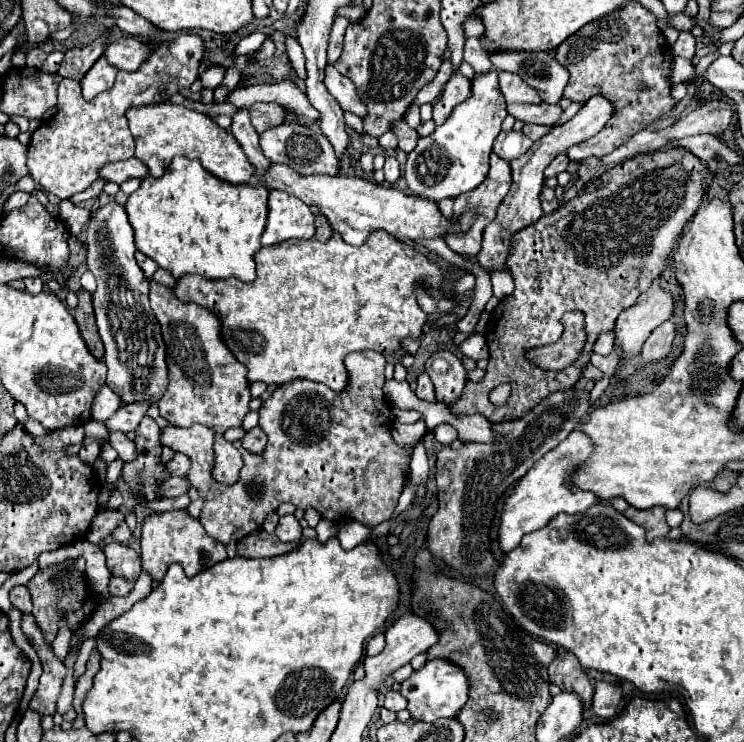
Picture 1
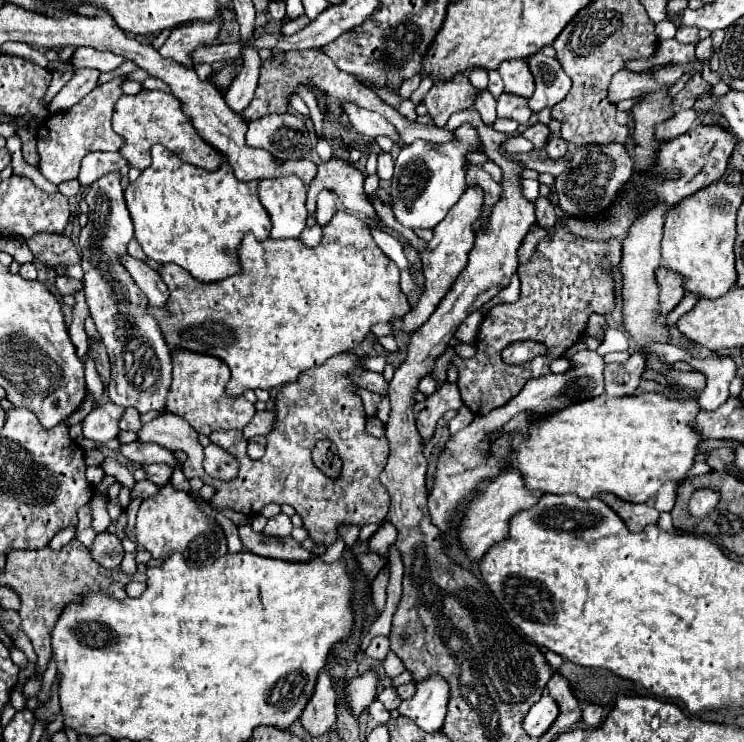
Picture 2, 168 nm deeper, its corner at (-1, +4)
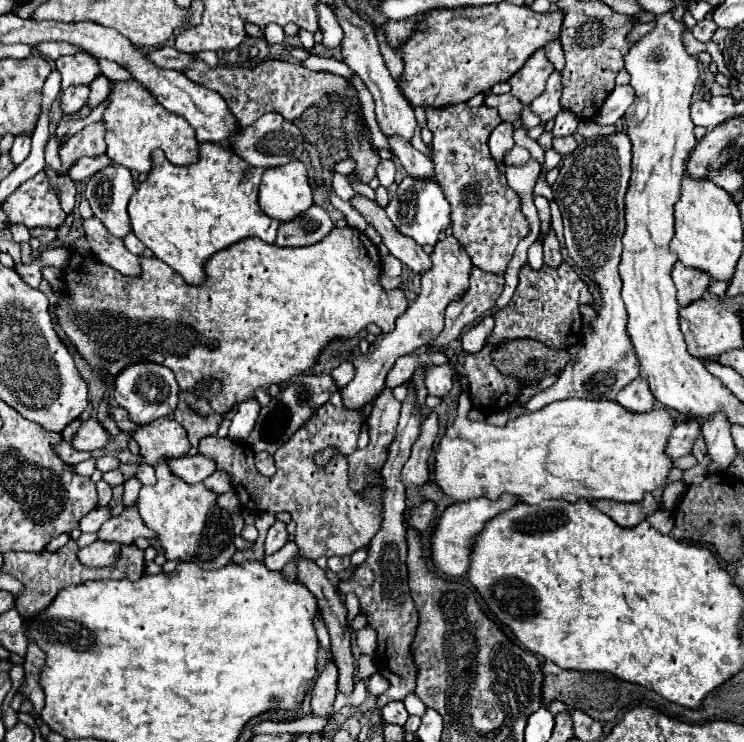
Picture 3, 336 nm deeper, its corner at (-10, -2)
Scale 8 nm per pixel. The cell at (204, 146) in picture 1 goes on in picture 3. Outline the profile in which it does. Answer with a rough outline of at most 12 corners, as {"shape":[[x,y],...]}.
{"shape":[[118,80],[102,114],[106,156],[148,172],[162,148],[198,160],[196,134],[134,80]]}

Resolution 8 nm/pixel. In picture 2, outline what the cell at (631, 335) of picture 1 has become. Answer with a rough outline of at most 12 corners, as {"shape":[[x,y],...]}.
{"shape":[[669,268],[655,272],[659,314],[669,314],[683,298],[683,282]]}

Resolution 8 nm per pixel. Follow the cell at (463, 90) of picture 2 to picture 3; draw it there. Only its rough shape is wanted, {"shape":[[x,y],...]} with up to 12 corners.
{"shape":[[426,110],[432,162],[476,268],[504,274],[530,232],[488,150],[502,122]]}

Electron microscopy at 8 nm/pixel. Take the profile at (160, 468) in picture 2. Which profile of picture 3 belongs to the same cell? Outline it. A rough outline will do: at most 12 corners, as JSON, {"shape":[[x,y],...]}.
{"shape":[[140,464],[134,474],[142,484],[154,484],[154,468]]}

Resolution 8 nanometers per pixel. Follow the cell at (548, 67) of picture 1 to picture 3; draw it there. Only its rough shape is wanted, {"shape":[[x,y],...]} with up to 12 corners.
{"shape":[[554,72],[532,102],[542,122],[560,112],[562,78]]}

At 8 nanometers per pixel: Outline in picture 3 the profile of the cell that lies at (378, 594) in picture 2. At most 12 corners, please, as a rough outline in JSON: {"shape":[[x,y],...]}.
{"shape":[[370,626],[358,630],[356,644],[362,654],[374,656],[376,632]]}

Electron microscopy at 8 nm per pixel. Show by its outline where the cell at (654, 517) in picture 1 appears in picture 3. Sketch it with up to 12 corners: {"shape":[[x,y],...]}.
{"shape":[[652,494],[644,502],[592,500],[594,508],[632,528],[658,510]]}

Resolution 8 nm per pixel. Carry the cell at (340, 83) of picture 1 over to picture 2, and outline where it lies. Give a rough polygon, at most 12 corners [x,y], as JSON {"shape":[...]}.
{"shape":[[343,104],[353,128],[367,136],[399,136],[387,120],[357,104]]}

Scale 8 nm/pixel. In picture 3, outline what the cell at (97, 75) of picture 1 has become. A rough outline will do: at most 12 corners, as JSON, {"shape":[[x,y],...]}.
{"shape":[[88,86],[62,90],[60,108],[76,114],[88,100]]}

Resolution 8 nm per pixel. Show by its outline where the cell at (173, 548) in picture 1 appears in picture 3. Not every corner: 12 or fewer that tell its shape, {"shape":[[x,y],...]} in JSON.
{"shape":[[166,460],[136,506],[166,560],[204,570],[236,552],[230,514]]}

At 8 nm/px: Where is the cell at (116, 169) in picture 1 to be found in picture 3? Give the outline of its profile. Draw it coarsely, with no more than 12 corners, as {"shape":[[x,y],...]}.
{"shape":[[92,156],[76,160],[68,170],[74,182],[90,178],[104,166],[110,166],[110,158]]}

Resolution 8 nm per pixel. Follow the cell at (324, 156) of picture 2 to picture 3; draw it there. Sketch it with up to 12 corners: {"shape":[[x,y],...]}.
{"shape":[[334,174],[332,189],[343,200],[356,195],[347,176]]}

